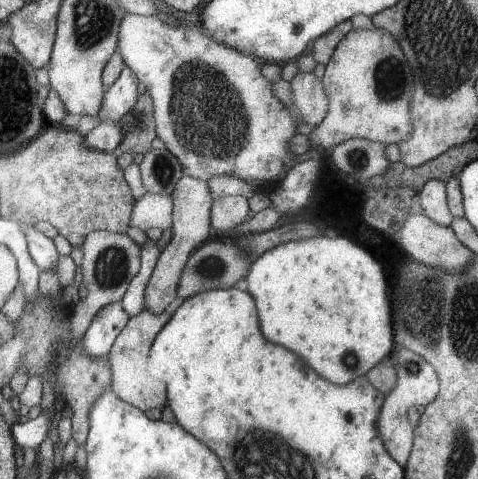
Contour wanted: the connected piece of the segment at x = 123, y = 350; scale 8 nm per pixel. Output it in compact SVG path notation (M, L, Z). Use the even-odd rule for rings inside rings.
M144 309L141 313L130 317L128 324L120 332L108 354L113 370L113 393L124 402L143 411L150 410L150 408L162 410L167 404L166 383L148 376L146 362L148 362L148 353L153 346L154 339L173 314L174 310L155 315L148 309Z

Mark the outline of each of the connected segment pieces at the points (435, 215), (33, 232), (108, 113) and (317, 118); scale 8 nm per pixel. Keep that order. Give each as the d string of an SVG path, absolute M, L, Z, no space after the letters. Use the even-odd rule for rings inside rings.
M430 179L419 192L422 214L440 225L451 226L454 219L447 203L447 186L438 179Z
M24 224L22 227L24 227L28 248L34 262L42 271L56 270L60 254L56 251L54 241L35 225Z
M126 65L109 92L105 94L98 114L102 122L117 123L124 114L129 112L139 97L138 83L137 74Z
M313 72L297 73L291 80L293 112L301 114L304 123L316 124L325 120L329 112L329 98L321 77Z

